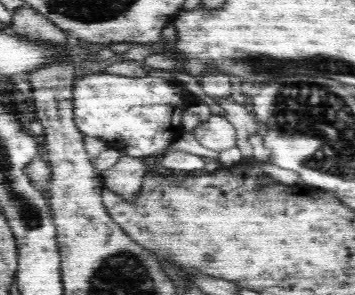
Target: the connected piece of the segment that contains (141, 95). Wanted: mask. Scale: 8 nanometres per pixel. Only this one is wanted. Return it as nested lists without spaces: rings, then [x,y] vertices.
[[[89,74],[83,78],[77,78],[73,83],[74,121],[77,128],[84,134],[93,138],[100,138],[108,145],[126,155],[142,158],[166,151],[179,138],[182,129],[183,113],[195,103],[195,95],[181,89],[175,82],[167,82],[163,78],[127,78],[127,76],[115,76],[115,74]]]

